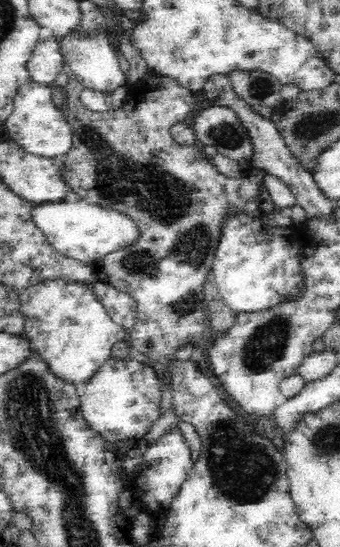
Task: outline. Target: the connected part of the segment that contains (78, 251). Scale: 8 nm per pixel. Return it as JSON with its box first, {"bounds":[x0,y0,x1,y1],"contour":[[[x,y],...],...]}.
{"bounds":[34,199,142,264],"contour":[[[81,199],[50,203],[34,207],[34,220],[44,232],[47,242],[60,255],[71,257],[85,264],[93,264],[99,257],[114,253],[140,241],[142,230],[133,219],[114,209],[102,209]]]}

